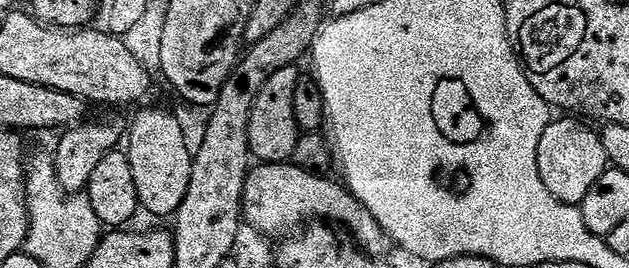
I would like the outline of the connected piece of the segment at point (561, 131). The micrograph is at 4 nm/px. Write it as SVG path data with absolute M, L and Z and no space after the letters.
M553 119L549 127L545 127L545 135L541 135L541 143L537 147L537 167L541 171L541 179L545 187L558 200L566 205L582 206L585 195L589 195L589 187L601 179L601 175L609 168L609 162L602 146L602 139L598 132L591 130L590 124L582 125L579 119Z

